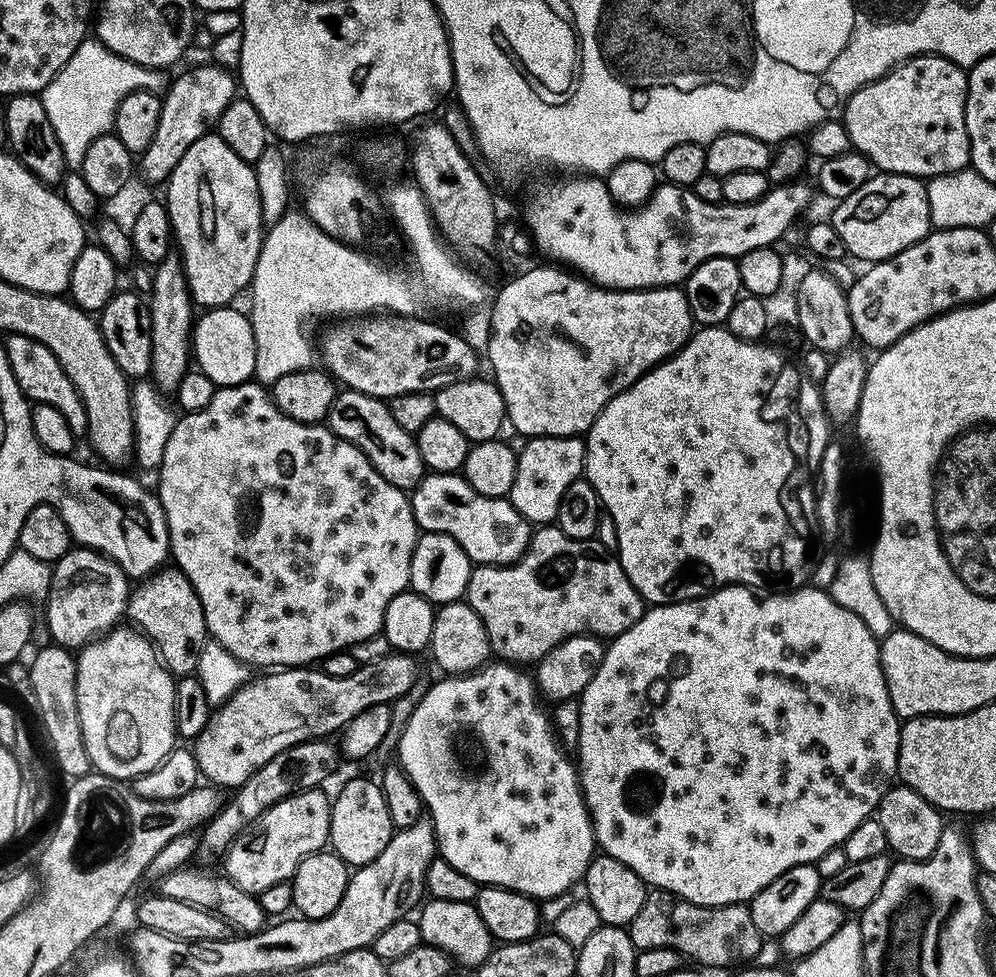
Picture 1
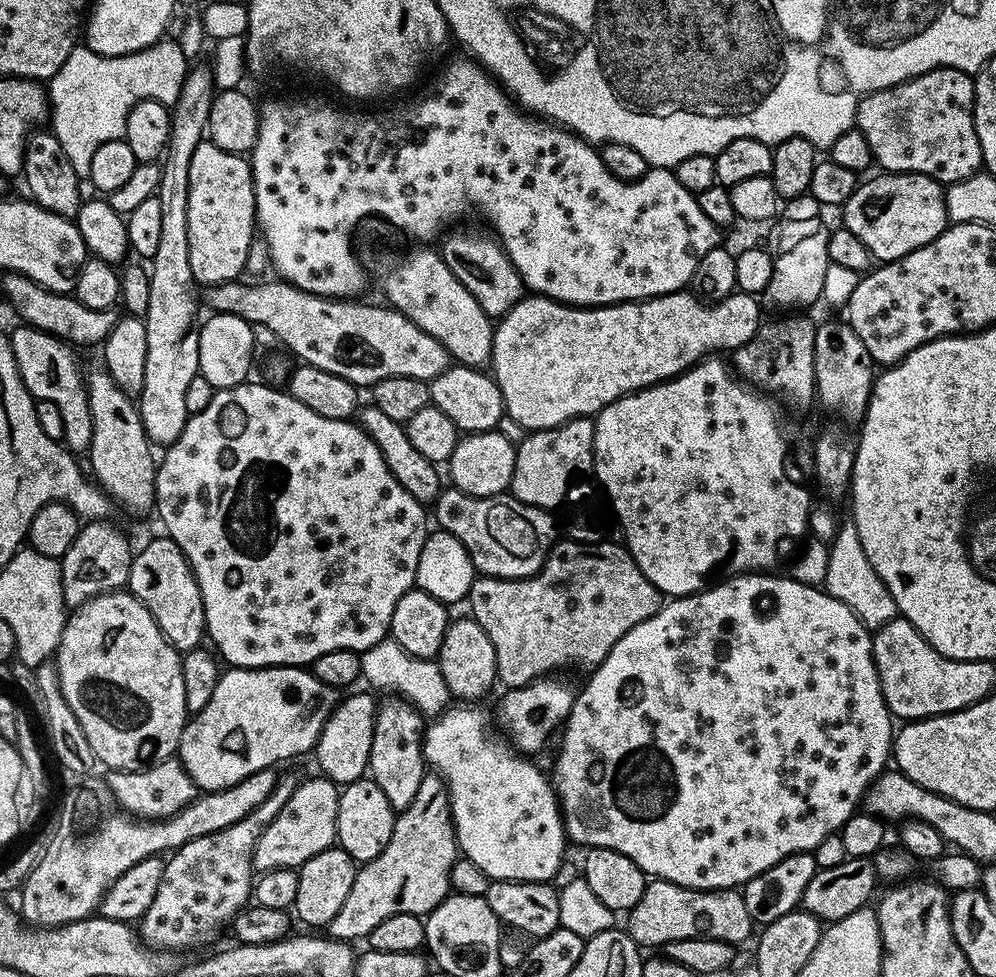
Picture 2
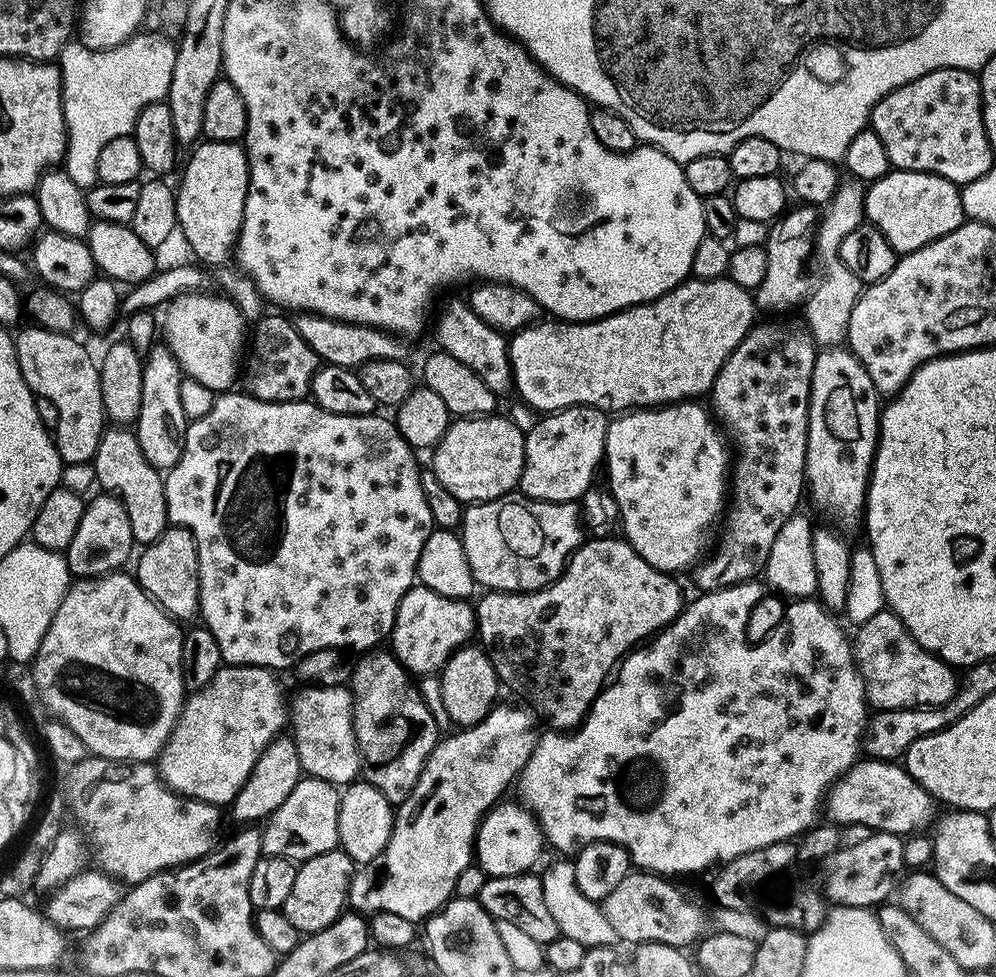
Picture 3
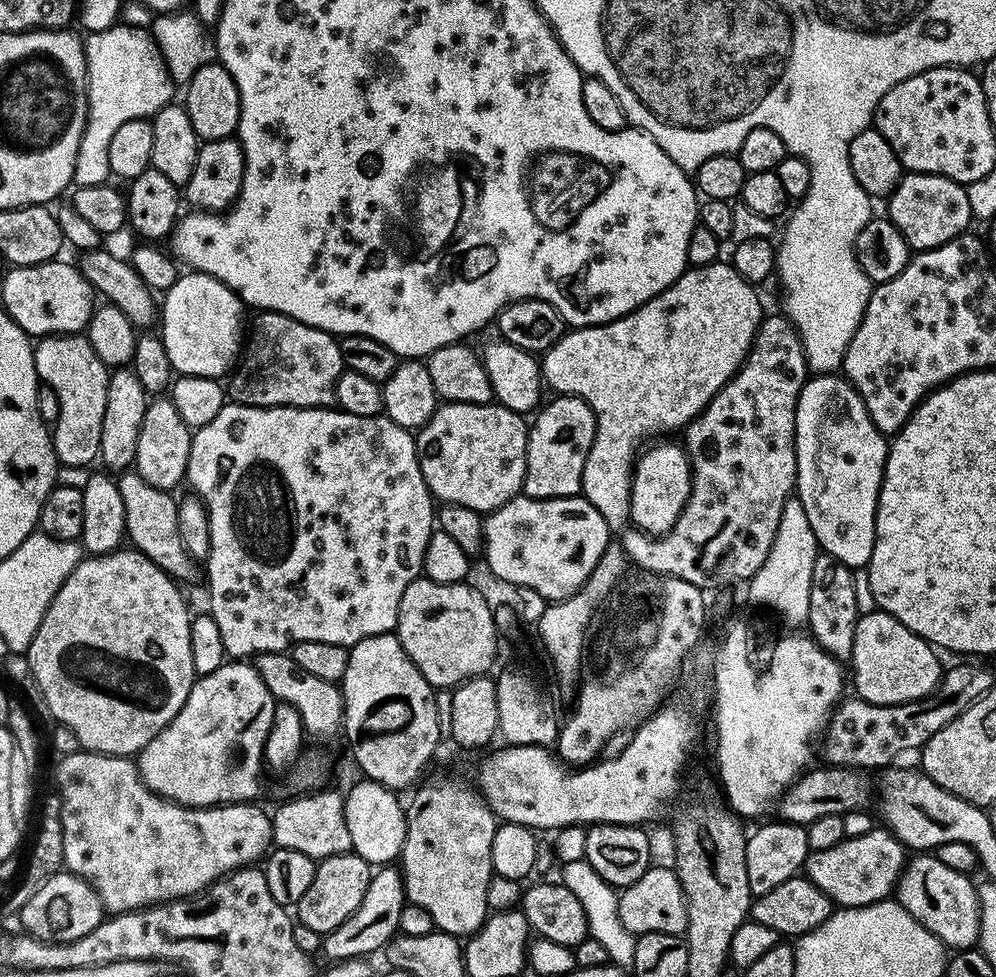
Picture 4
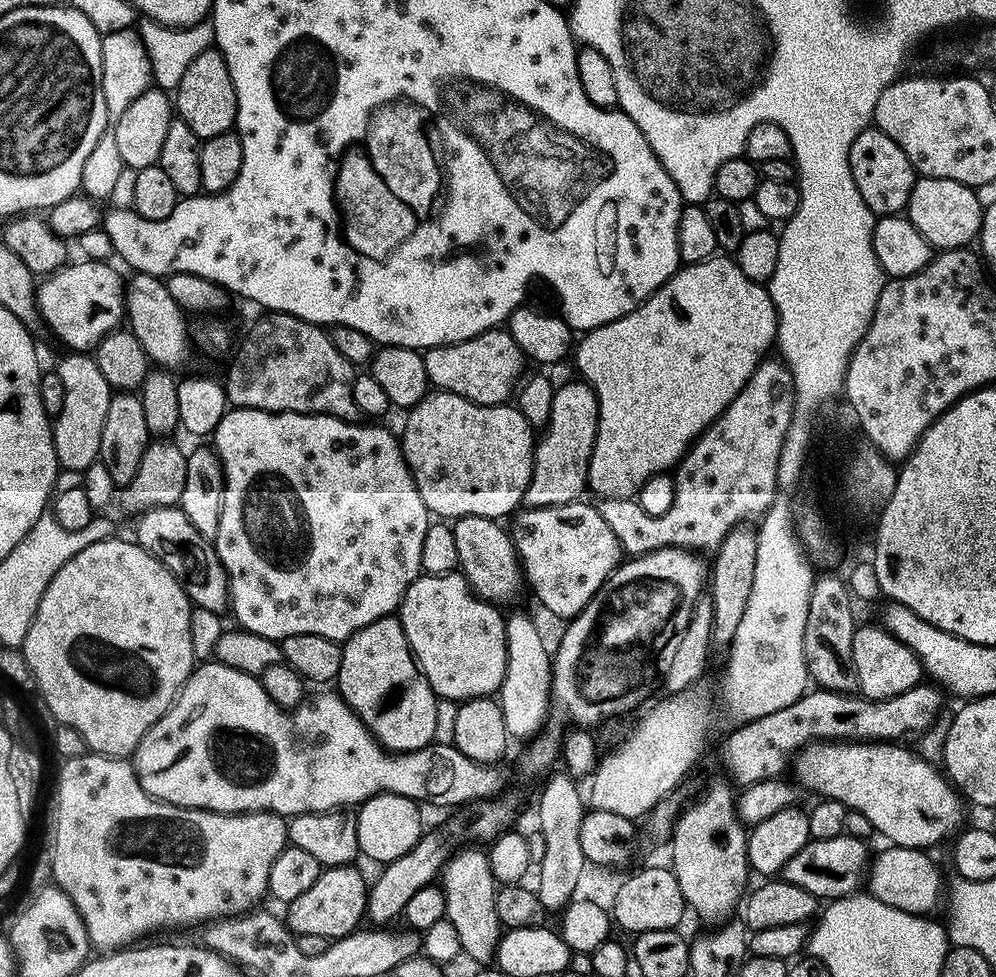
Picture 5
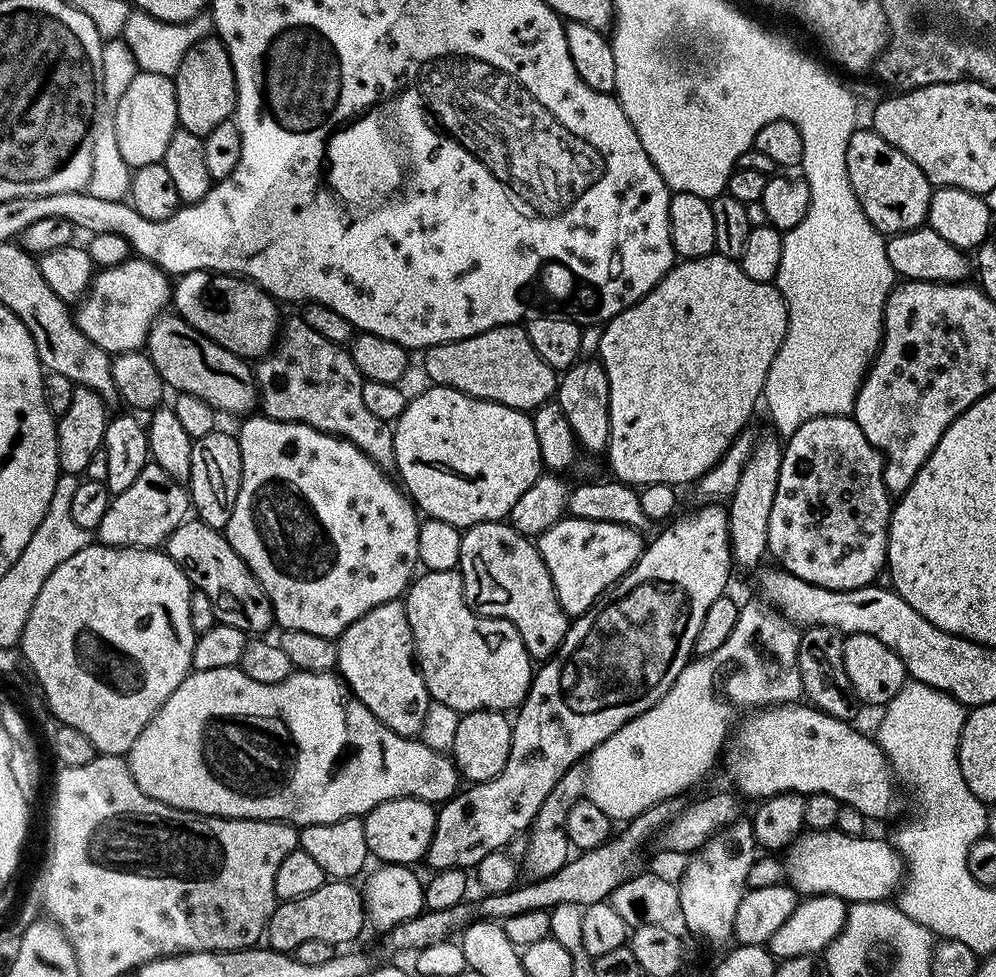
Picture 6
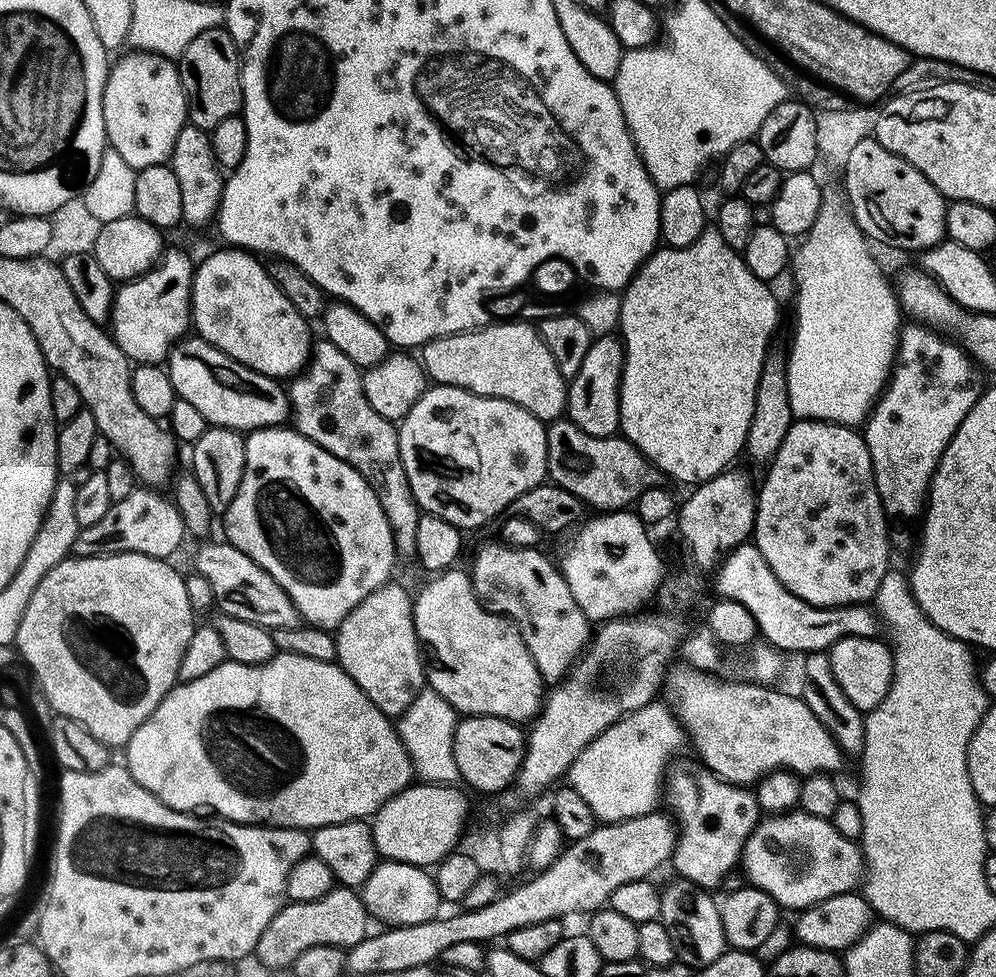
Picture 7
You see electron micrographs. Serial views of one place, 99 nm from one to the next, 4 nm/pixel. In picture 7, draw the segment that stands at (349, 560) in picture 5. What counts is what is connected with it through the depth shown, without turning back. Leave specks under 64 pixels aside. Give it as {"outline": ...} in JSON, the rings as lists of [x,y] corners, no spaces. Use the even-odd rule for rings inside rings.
{"outline":[[[295,427],[257,428],[255,432],[247,433],[244,445],[246,446],[246,466],[242,474],[242,482],[238,486],[238,494],[234,494],[234,502],[230,502],[227,512],[222,516],[224,532],[228,535],[225,536],[227,543],[242,550],[242,554],[254,558],[254,562],[258,562],[258,566],[262,566],[262,570],[266,570],[266,574],[270,574],[270,578],[274,578],[274,582],[278,582],[278,586],[282,586],[282,590],[290,594],[294,606],[300,611],[300,619],[305,625],[329,630],[339,628],[346,614],[350,614],[350,610],[354,610],[358,602],[362,602],[374,590],[378,590],[383,584],[393,579],[392,567],[398,563],[390,522],[382,510],[382,502],[378,502],[378,494],[370,490],[366,478],[362,478],[362,474],[358,474],[354,466],[342,462],[342,458],[334,458],[334,454],[322,450],[322,446],[318,446],[313,440],[296,431]]]}

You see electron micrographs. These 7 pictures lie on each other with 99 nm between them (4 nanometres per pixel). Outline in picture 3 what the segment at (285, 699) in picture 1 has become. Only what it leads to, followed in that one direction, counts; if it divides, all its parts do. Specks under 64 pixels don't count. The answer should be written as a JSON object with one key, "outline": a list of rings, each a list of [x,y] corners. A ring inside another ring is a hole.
{"outline":[[[229,663],[225,666],[209,684],[201,684],[188,697],[188,706],[176,721],[175,729],[169,734],[160,746],[159,752],[154,756],[154,771],[157,780],[165,791],[171,792],[173,795],[189,800],[204,800],[212,804],[222,804],[225,806],[231,805],[232,801],[238,798],[238,794],[245,789],[245,785],[250,780],[251,774],[254,772],[254,766],[259,760],[260,753],[267,747],[270,740],[277,735],[276,727],[280,724],[280,708],[282,710],[282,692],[272,681],[272,676],[267,667],[259,664],[234,664]]]}

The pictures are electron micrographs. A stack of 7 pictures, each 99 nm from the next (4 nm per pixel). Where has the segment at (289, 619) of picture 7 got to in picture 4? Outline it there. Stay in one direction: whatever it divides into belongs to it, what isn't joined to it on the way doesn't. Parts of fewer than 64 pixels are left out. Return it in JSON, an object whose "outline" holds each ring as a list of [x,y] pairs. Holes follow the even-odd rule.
{"outline":[[[128,470],[119,477],[122,502],[125,504],[125,533],[127,539],[132,539],[131,547],[142,553],[158,567],[181,581],[188,580],[195,574],[190,552],[185,547],[177,532],[178,503],[171,491],[155,488],[137,476],[135,471]]]}

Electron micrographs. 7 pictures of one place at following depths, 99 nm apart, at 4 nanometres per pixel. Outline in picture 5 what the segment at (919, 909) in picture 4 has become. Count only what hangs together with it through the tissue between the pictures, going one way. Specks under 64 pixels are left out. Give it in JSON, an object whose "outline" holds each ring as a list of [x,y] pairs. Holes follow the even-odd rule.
{"outline":[[[885,847],[885,852],[875,853],[866,873],[866,888],[878,902],[894,906],[894,910],[906,910],[916,916],[932,914],[936,903],[941,903],[940,868],[928,857],[927,851],[918,848]]]}

